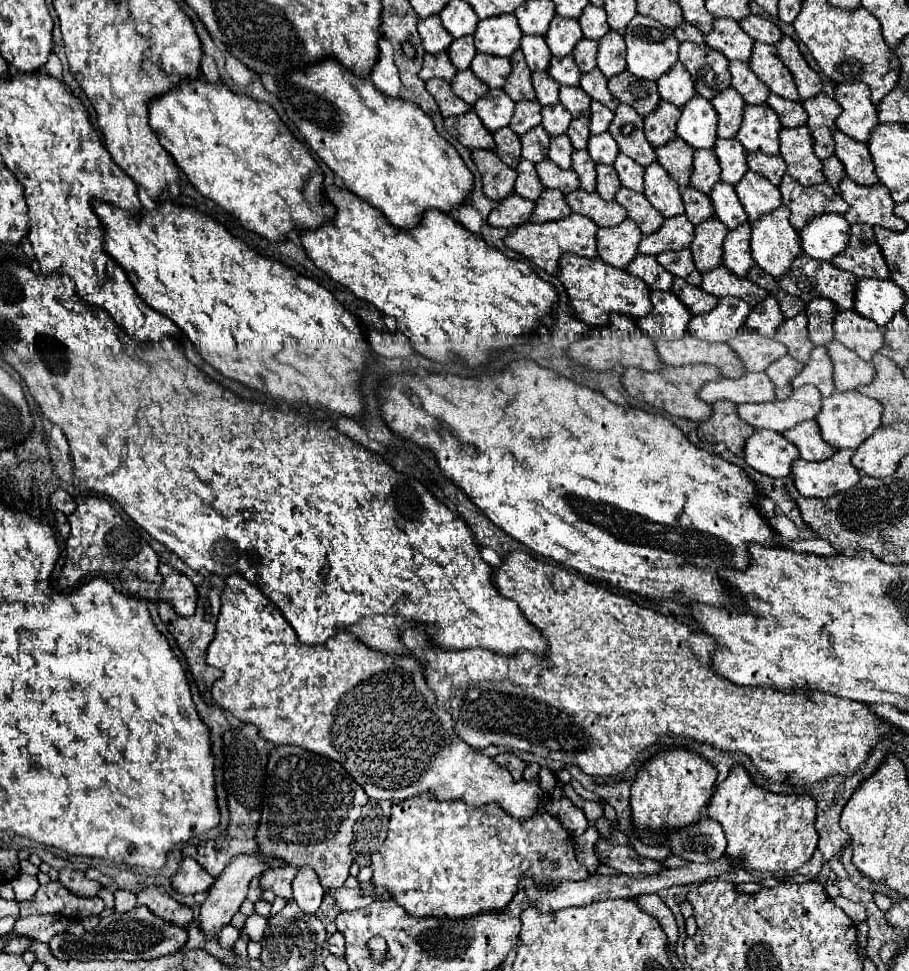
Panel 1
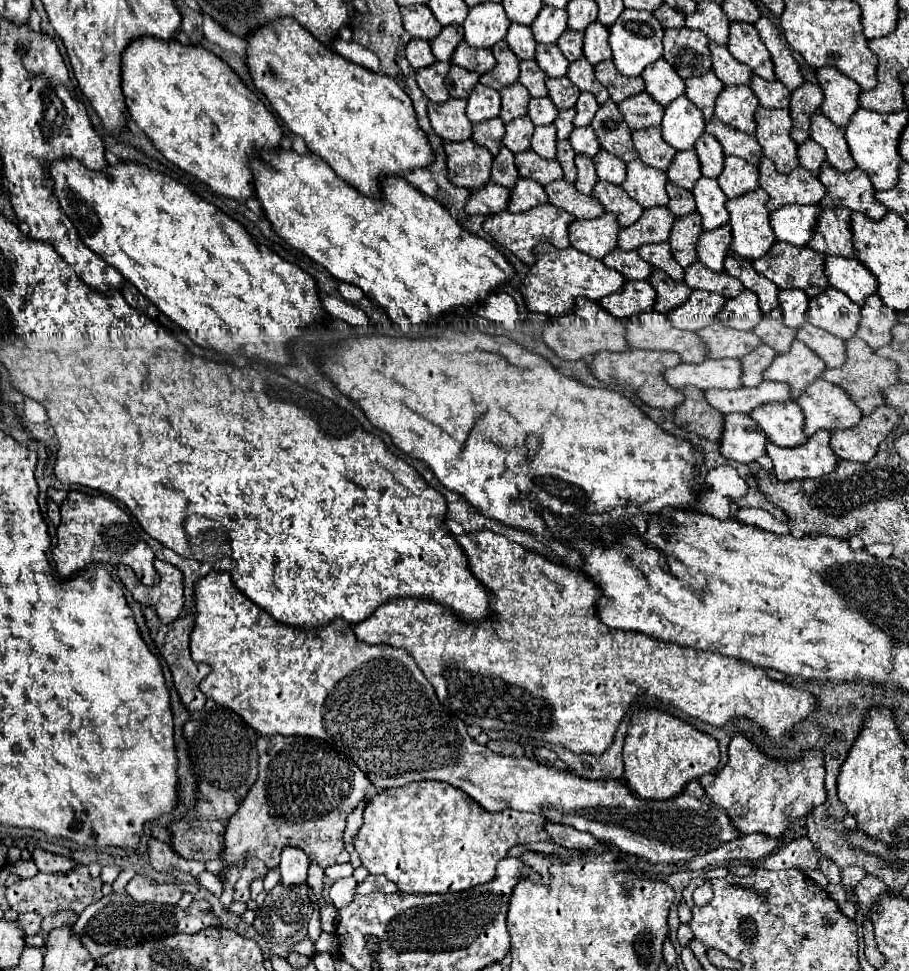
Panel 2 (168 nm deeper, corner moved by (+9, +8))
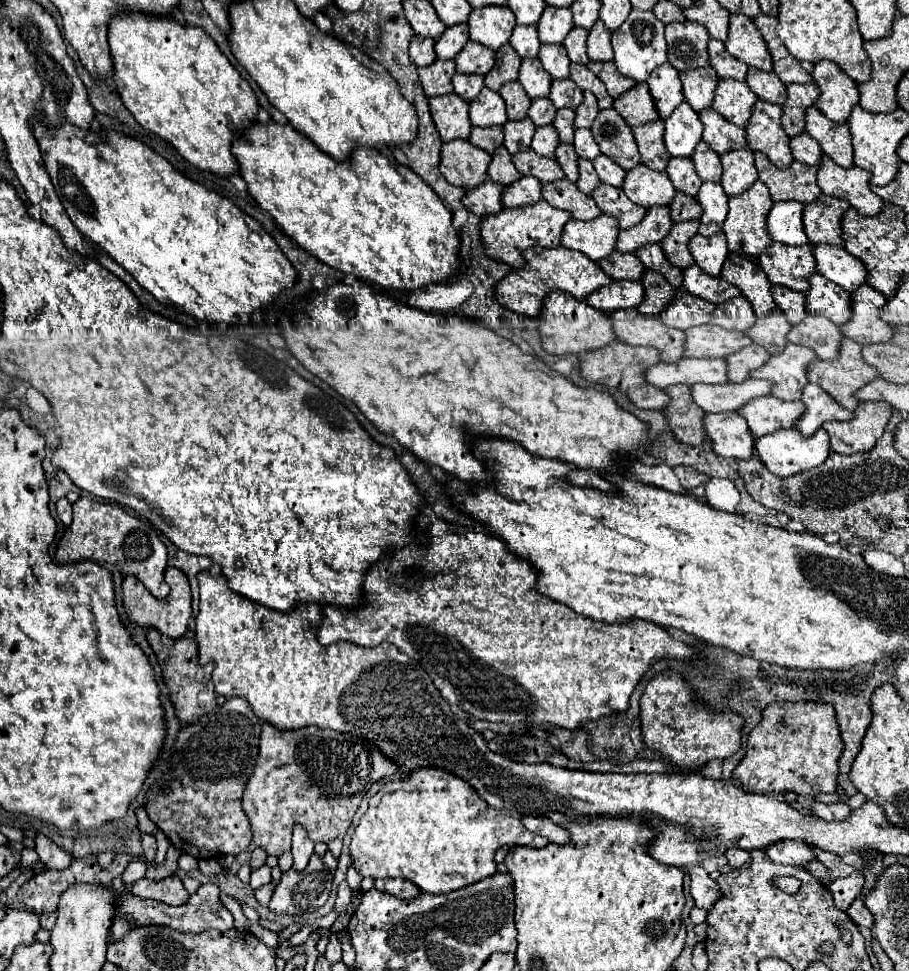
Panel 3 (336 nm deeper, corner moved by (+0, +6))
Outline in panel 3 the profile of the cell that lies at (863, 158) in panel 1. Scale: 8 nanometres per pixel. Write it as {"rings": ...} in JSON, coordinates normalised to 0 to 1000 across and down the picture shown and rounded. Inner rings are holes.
{"rings":[[[898,109],[887,113],[887,136],[900,144],[906,159],[911,159],[922,171],[937,171],[937,148],[933,128],[922,128],[911,124]]]}

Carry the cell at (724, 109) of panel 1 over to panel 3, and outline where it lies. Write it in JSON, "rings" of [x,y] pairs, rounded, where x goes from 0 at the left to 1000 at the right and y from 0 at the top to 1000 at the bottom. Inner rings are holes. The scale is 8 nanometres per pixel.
{"rings":[[[783,68],[766,70],[761,74],[748,74],[750,82],[750,95],[755,93],[755,105],[766,113],[774,113],[783,109],[785,93],[790,87],[790,76]]]}

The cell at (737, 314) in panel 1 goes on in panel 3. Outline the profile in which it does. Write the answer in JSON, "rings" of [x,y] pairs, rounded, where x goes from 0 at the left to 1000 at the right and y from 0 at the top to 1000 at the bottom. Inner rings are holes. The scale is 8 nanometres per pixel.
{"rings":[[[746,299],[746,303],[739,307],[737,315],[730,317],[724,327],[737,336],[737,338],[746,338],[746,340],[757,340],[761,336],[770,336],[770,334],[779,334],[785,321],[785,313],[779,309],[770,309],[766,305],[759,305],[752,299]]]}

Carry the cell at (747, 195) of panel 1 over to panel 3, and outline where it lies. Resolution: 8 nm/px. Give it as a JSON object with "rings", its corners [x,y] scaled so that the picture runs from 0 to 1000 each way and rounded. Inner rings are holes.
{"rings":[[[825,152],[803,154],[792,161],[792,167],[796,173],[792,189],[801,202],[816,200],[834,183],[832,173],[829,173],[829,159]]]}

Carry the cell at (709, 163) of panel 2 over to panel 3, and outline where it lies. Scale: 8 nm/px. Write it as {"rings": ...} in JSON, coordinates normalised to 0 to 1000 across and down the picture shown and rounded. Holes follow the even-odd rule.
{"rings":[[[770,146],[761,159],[761,167],[766,173],[766,179],[774,185],[774,187],[792,187],[794,181],[794,169],[792,169],[792,161],[781,154],[781,150],[777,146]]]}

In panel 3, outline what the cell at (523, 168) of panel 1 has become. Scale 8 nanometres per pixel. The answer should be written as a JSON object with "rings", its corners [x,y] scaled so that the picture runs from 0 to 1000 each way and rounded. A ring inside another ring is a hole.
{"rings":[[[554,150],[546,152],[543,159],[541,159],[541,167],[537,171],[537,183],[541,187],[554,189],[554,192],[563,189],[563,187],[568,187],[572,183],[570,175],[565,173],[563,163],[561,163],[561,159],[559,159],[559,154]]]}

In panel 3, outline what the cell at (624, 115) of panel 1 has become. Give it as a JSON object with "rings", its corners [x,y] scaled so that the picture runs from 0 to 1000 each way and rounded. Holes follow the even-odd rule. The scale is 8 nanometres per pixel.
{"rings":[[[675,111],[662,113],[656,119],[649,134],[662,159],[667,159],[686,175],[693,175],[704,167],[704,159],[702,159],[695,134]]]}

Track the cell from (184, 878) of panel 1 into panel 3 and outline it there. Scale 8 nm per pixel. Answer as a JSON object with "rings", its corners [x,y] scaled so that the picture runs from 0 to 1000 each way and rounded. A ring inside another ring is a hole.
{"rings":[[[156,859],[156,875],[161,888],[167,888],[172,882],[172,863],[167,859]]]}

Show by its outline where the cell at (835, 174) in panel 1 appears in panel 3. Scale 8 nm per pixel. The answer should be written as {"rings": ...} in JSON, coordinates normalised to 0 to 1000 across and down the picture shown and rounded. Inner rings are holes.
{"rings":[[[887,136],[869,142],[869,154],[871,154],[871,161],[873,161],[878,167],[882,167],[882,169],[889,169],[889,171],[900,171],[900,169],[902,169],[904,152],[902,152],[902,148],[900,148],[893,140],[889,140]]]}

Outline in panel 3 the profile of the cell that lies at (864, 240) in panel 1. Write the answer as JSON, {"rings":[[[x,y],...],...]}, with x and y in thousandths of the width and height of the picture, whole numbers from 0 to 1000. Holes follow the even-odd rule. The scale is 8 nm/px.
{"rings":[[[902,200],[898,208],[884,210],[884,237],[893,251],[917,251],[926,253],[926,220],[935,210],[917,202]]]}

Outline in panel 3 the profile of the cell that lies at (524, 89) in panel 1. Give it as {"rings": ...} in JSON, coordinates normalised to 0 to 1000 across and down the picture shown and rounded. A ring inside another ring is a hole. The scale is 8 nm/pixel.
{"rings":[[[554,45],[546,54],[546,66],[535,76],[532,87],[539,93],[548,93],[552,87],[568,82],[570,80],[570,72],[572,72],[572,64],[574,64],[574,60],[568,56],[568,51],[561,45]]]}

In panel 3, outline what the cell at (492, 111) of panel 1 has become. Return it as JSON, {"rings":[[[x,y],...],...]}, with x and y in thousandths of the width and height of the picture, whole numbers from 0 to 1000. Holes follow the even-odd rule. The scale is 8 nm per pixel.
{"rings":[[[530,91],[530,95],[524,99],[521,105],[517,105],[517,124],[519,130],[546,130],[546,128],[554,128],[557,122],[557,109],[554,103],[548,95],[539,93],[539,91]]]}

